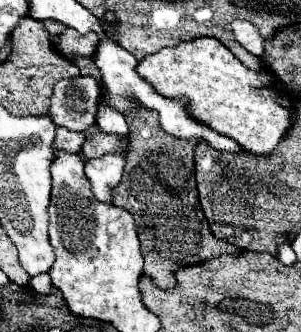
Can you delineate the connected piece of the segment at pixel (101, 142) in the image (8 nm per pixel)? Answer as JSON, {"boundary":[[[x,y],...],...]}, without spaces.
{"boundary":[[[98,129],[86,133],[84,145],[80,149],[80,159],[82,161],[90,161],[96,159],[104,153],[116,153],[116,151],[126,151],[126,141],[122,141],[116,135],[108,135],[108,133],[100,133]]]}

